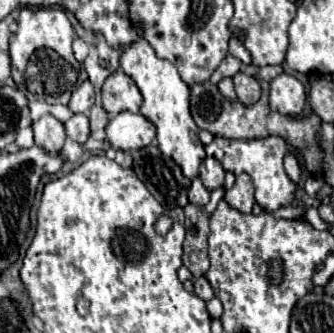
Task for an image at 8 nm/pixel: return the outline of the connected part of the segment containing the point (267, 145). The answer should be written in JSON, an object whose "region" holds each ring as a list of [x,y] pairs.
{"region":[[[216,137],[214,143],[216,143],[214,157],[222,163],[224,171],[244,171],[252,177],[254,189],[256,189],[256,201],[264,211],[276,211],[294,199],[296,185],[288,179],[282,165],[284,155],[288,153],[288,145],[282,137],[264,137],[264,139],[252,139],[252,141]]]}

